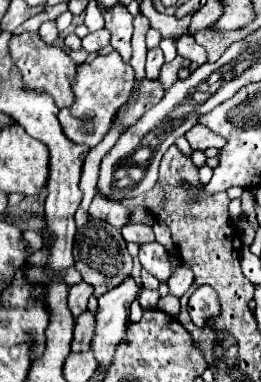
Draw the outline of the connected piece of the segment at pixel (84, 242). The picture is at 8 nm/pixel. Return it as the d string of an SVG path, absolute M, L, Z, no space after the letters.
M90 219L84 227L78 229L74 239L74 261L76 269L82 273L82 279L94 287L94 297L100 297L112 287L120 285L132 273L132 257L126 249L120 231L96 219Z

